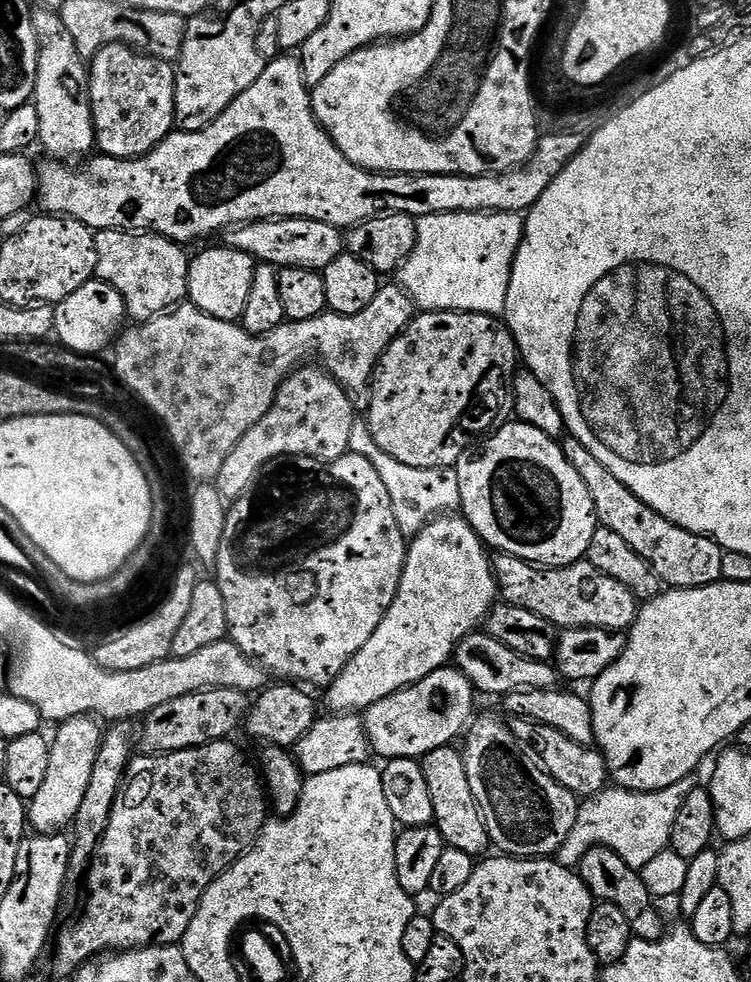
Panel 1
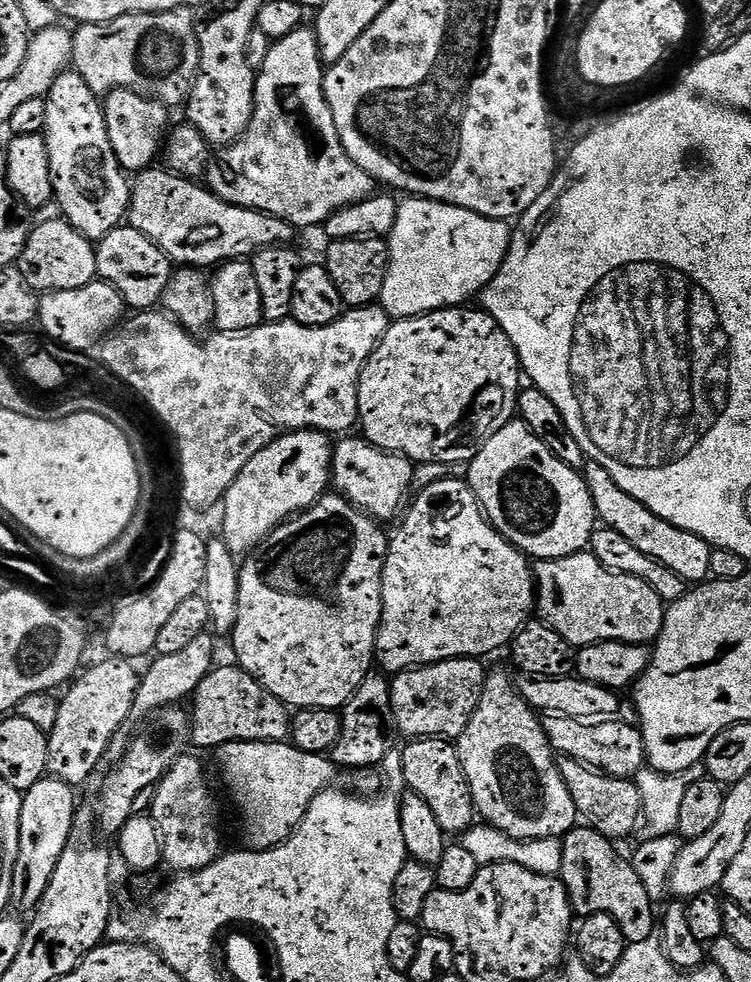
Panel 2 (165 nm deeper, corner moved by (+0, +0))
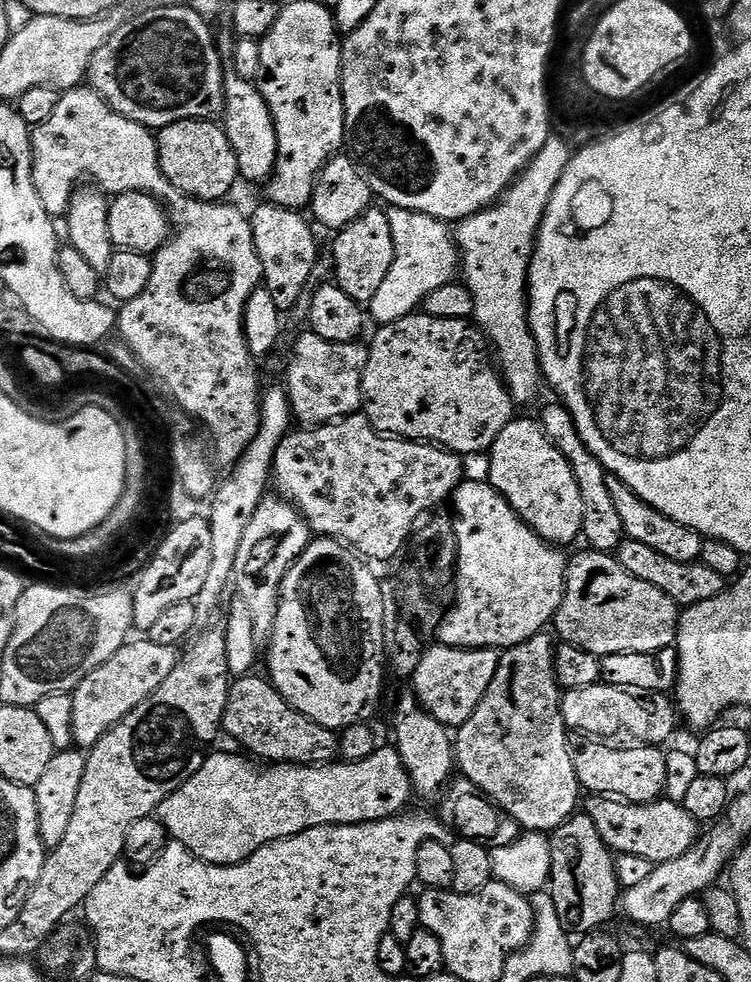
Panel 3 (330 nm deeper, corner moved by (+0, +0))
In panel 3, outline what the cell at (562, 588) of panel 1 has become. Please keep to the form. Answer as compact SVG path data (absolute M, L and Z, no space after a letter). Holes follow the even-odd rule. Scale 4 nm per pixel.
M583 550L568 562L568 577L564 583L562 606L558 606L554 621L555 635L565 644L573 644L598 657L610 654L650 654L675 645L678 626L680 625L679 604L675 604L658 586L634 578L615 558L606 552Z

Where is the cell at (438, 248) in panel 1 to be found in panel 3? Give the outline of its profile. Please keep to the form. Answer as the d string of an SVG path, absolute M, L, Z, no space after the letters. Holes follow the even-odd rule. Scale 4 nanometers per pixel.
M389 207L387 213L390 230L394 233L394 266L390 266L390 274L386 274L370 305L371 319L373 316L380 326L413 315L423 305L424 299L438 290L438 286L453 283L462 268L456 237L445 221L405 208Z

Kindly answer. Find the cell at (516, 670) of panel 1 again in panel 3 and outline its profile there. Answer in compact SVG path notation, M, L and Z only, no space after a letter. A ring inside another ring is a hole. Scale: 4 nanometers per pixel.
M603 682L586 686L582 690L567 690L560 697L564 725L573 733L583 734L588 738L612 738L619 732L633 736L633 741L644 746L664 746L664 743L676 732L678 709L671 699L664 694L651 697L652 708L643 704L641 697L625 688L615 688Z

